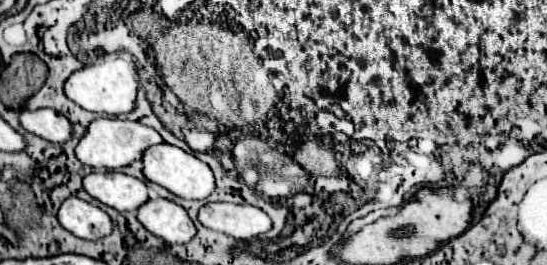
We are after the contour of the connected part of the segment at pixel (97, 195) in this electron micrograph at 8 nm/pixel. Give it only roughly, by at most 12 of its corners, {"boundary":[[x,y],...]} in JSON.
{"boundary":[[90,173],[84,191],[118,211],[136,211],[148,187],[124,173]]}

